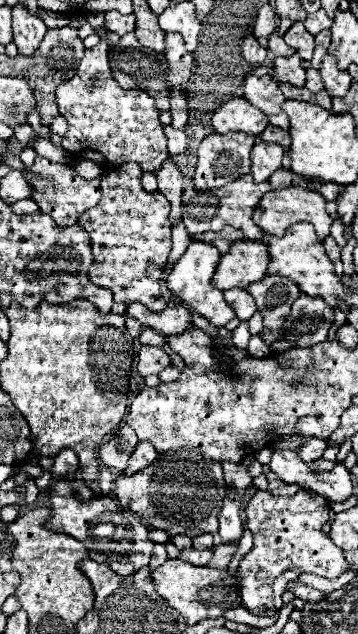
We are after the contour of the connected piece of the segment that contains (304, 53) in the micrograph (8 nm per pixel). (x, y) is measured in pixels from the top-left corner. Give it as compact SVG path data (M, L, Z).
M294 23L286 33L284 33L284 41L296 49L296 53L302 59L304 69L310 67L310 59L312 59L312 51L314 51L314 35L310 35L304 27L304 23Z

